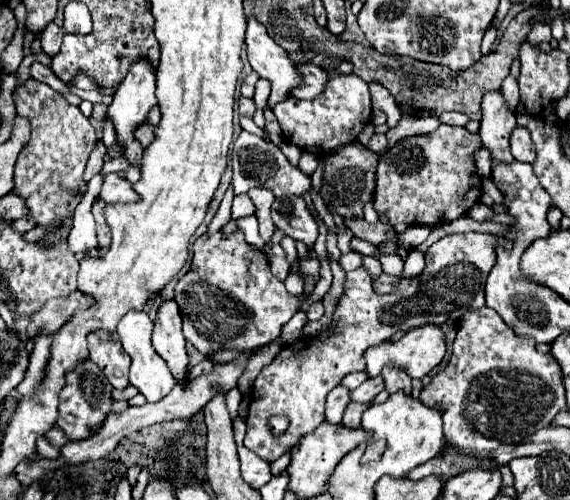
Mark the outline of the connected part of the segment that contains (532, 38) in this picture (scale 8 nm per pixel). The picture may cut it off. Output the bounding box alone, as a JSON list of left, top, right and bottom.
[527,22,551,48]

